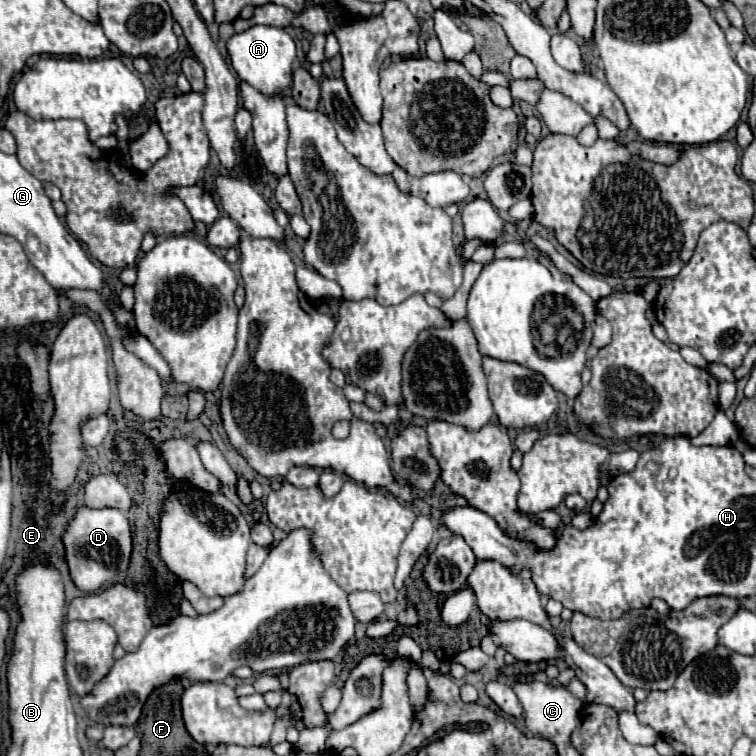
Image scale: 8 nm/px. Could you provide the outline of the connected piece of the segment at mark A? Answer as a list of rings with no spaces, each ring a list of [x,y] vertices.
[[[251,26],[245,32],[233,34],[227,40],[227,52],[231,58],[231,66],[235,62],[235,72],[249,86],[257,88],[263,94],[285,92],[291,86],[291,72],[295,62],[295,42],[293,38],[277,26]]]

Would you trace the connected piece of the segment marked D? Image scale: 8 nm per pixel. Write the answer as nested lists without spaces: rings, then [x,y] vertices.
[[[77,508],[75,516],[63,530],[65,560],[73,584],[83,594],[95,594],[107,586],[119,582],[129,568],[131,558],[131,530],[127,514],[115,508]]]

